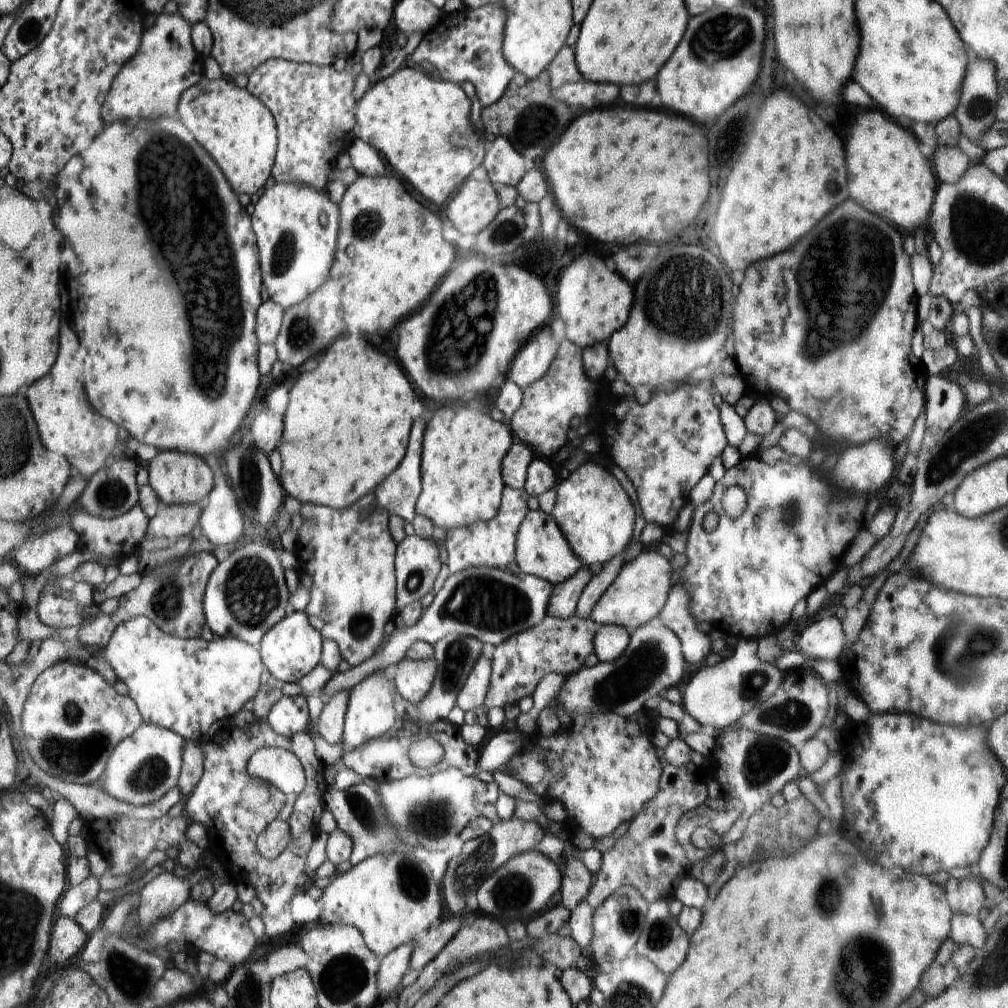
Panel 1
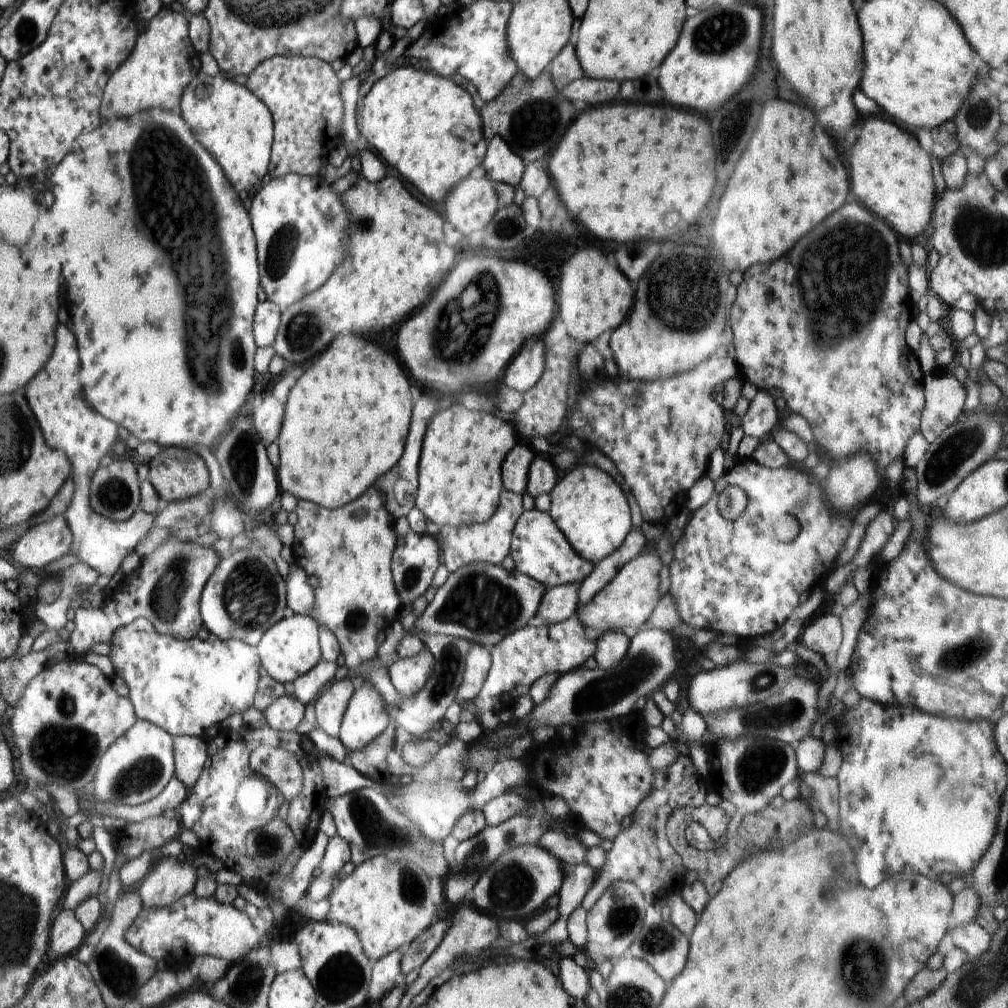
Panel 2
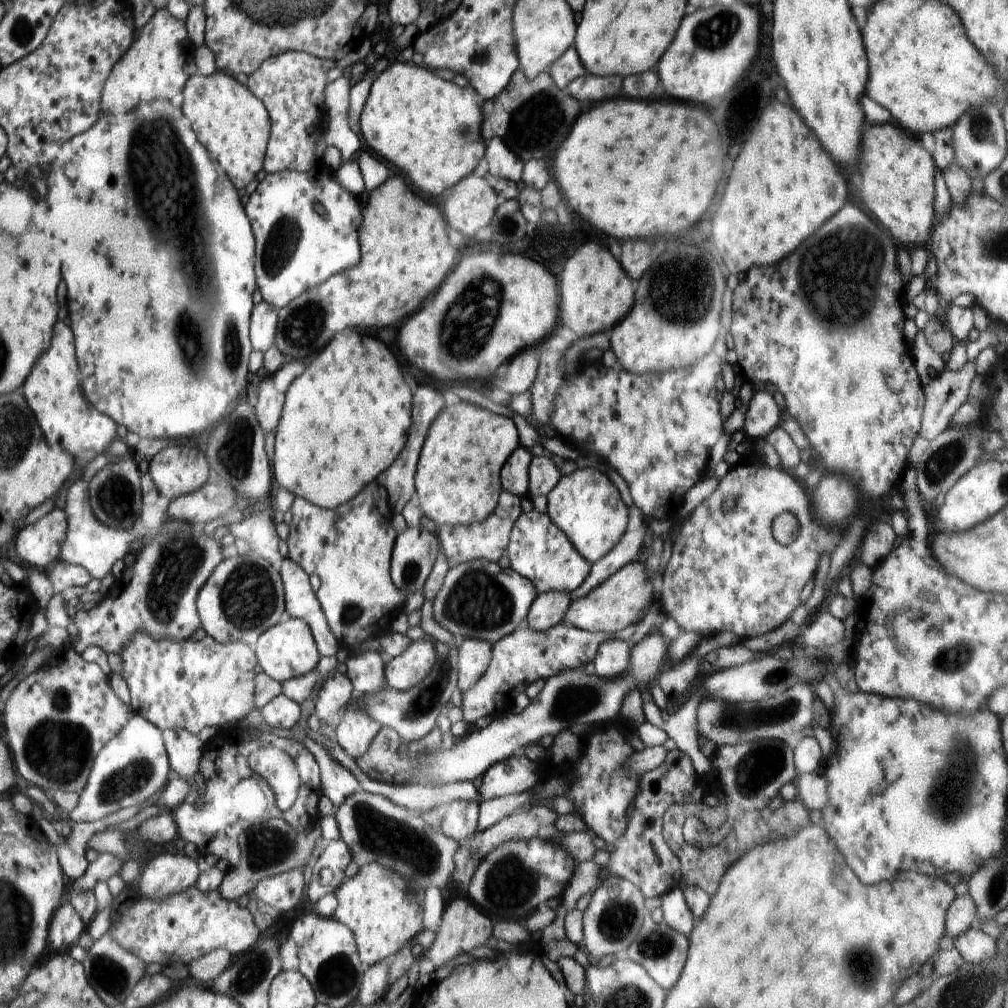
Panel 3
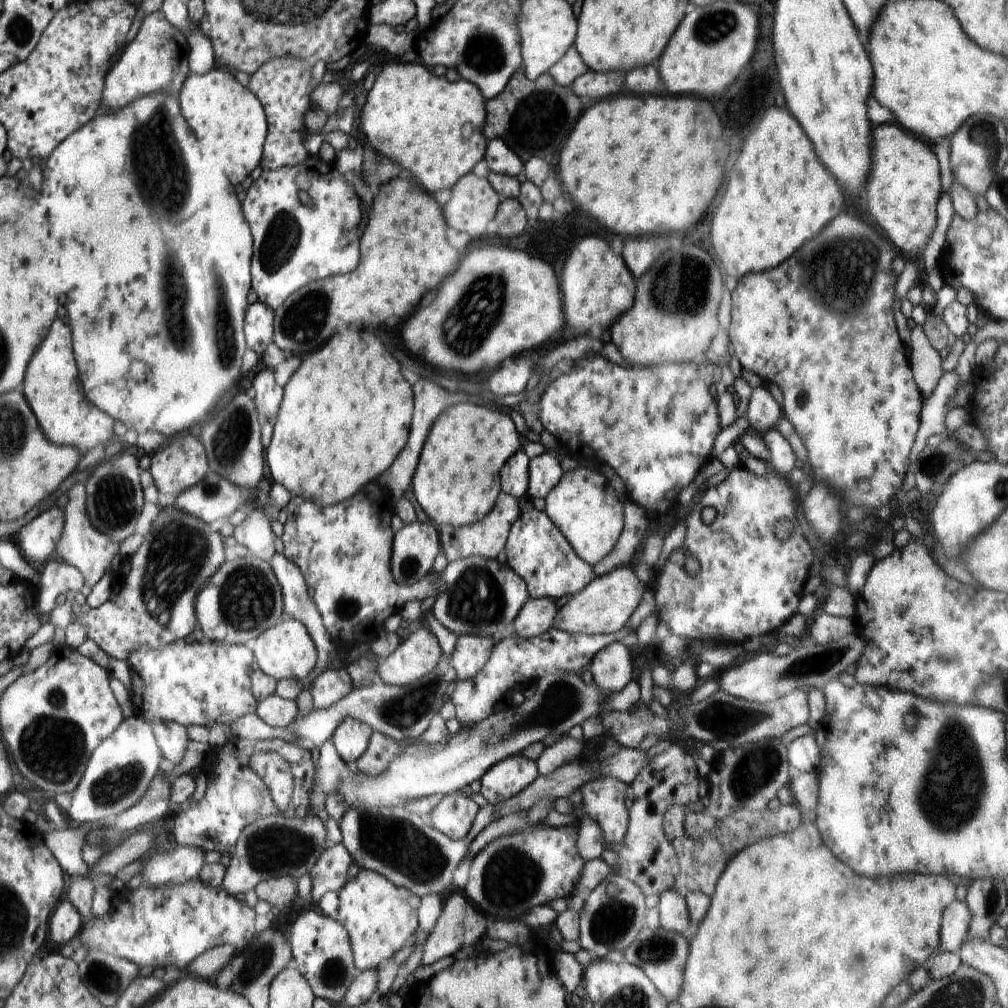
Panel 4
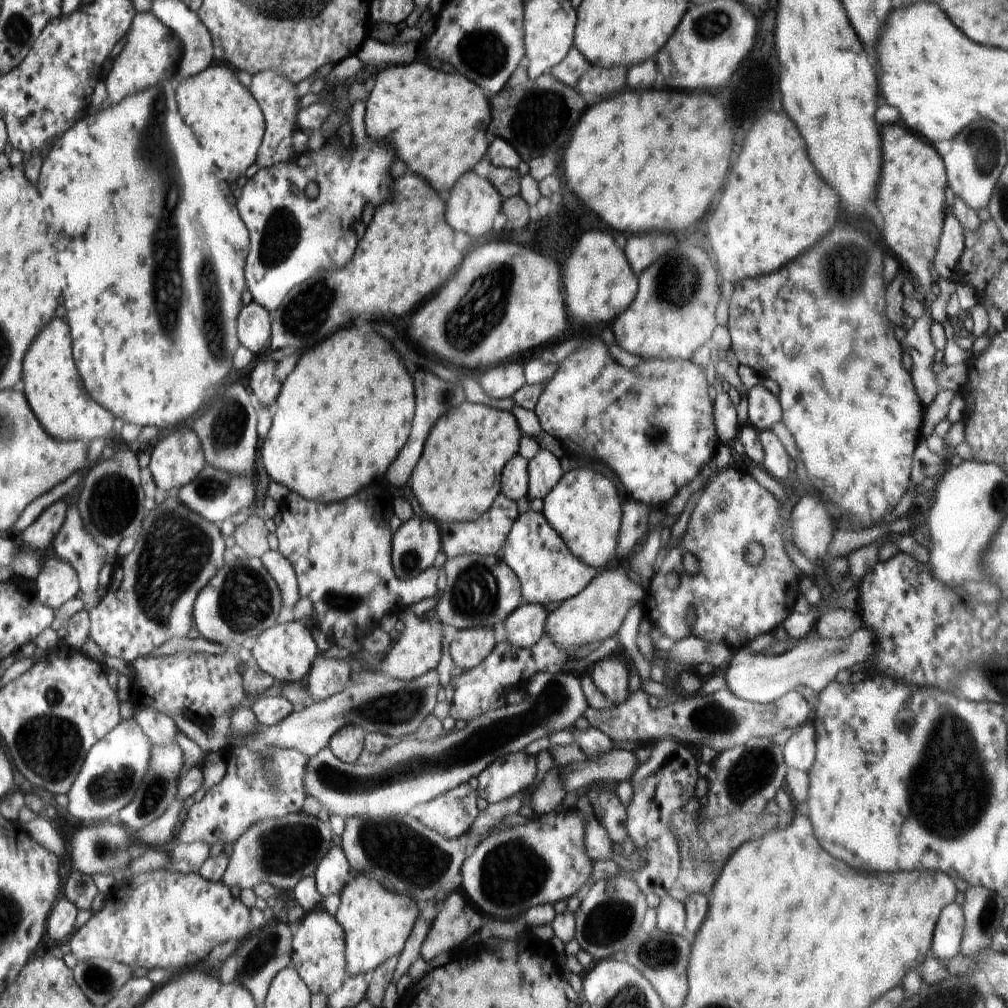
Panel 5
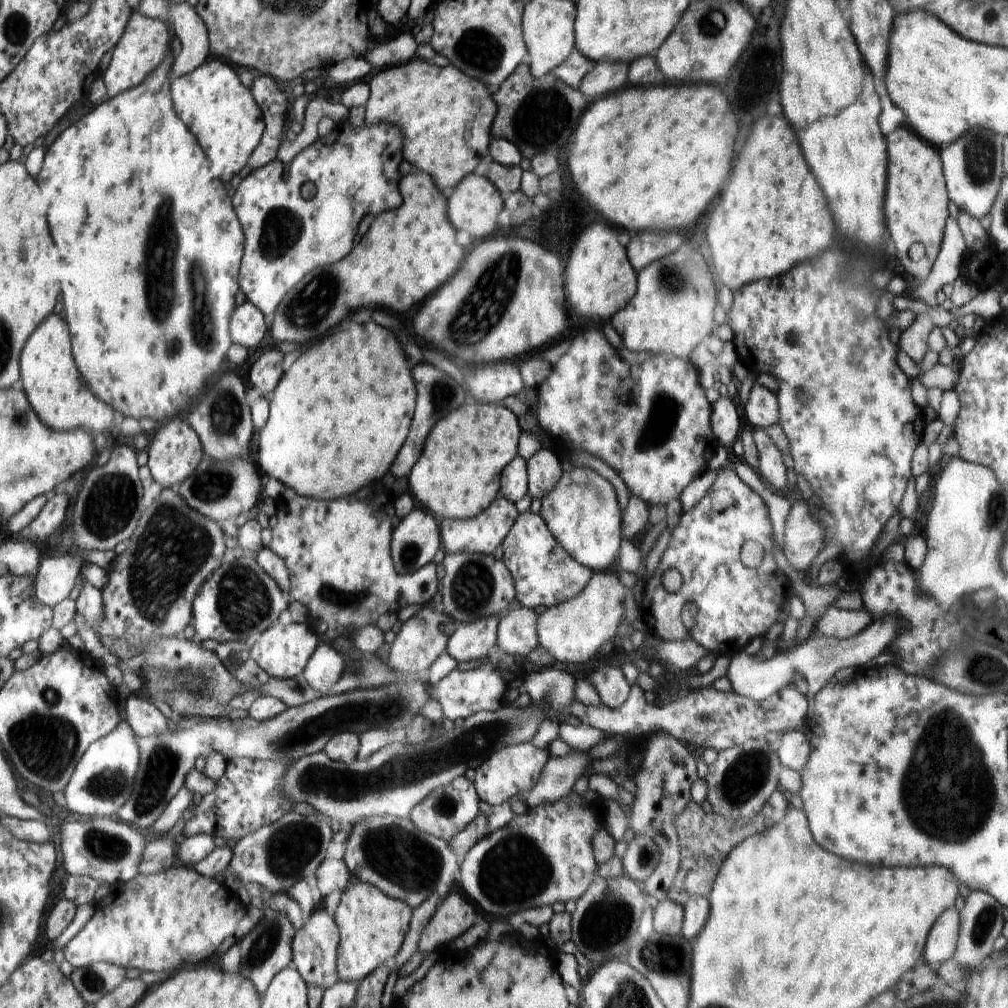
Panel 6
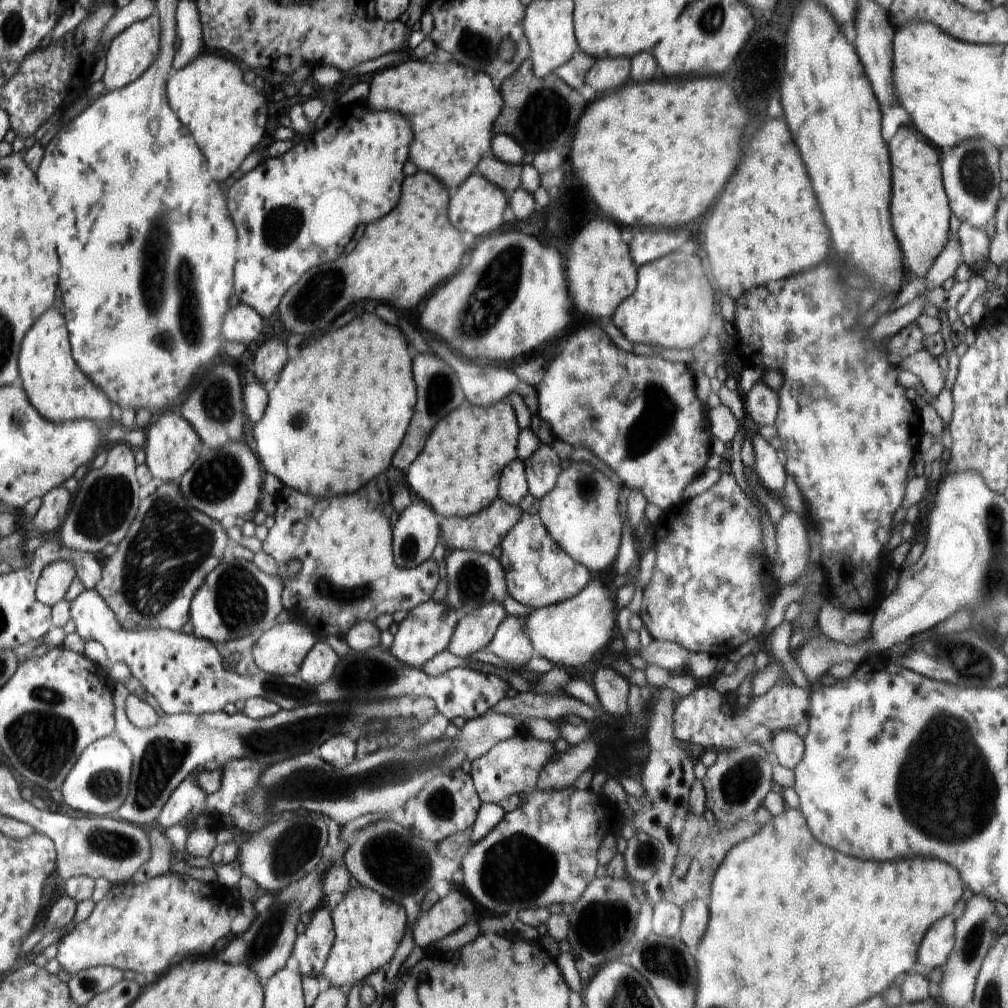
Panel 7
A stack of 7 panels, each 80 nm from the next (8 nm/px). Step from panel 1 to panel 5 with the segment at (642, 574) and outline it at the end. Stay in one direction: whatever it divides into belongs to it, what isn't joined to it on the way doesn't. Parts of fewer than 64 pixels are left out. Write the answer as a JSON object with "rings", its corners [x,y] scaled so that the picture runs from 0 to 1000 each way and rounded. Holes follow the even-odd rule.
{"rings":[[[607,564],[593,569],[571,591],[561,595],[542,612],[541,627],[556,643],[572,644],[585,636],[599,636],[611,631],[621,609],[641,592],[641,581],[629,578],[619,564]]]}

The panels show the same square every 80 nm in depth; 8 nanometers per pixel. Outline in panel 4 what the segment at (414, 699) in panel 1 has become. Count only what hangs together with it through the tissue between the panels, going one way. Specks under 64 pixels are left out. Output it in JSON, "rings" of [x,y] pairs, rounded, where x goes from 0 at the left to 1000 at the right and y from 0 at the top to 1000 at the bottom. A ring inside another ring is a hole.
{"rings":[[[407,594],[403,597],[398,611],[409,617],[409,621],[407,622],[409,627],[403,635],[400,635],[396,639],[396,642],[387,651],[377,655],[374,659],[374,668],[383,679],[393,681],[407,680],[433,664],[435,656],[438,655],[439,649],[435,634],[414,617],[416,611],[415,600],[417,597],[417,594]]]}

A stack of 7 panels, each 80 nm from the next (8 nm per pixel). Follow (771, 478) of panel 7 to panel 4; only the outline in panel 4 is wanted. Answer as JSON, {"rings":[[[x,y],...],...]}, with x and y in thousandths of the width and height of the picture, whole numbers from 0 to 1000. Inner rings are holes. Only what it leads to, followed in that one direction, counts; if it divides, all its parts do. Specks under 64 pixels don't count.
{"rings":[[[771,425],[764,426],[756,432],[758,440],[764,447],[764,454],[761,458],[763,466],[782,473],[786,464],[790,462],[790,450],[786,442]]]}

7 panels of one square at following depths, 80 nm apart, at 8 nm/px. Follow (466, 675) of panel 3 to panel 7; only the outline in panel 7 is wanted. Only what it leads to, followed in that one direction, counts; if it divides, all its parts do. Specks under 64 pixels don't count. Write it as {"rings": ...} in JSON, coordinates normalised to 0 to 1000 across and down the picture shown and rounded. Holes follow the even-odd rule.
{"rings":[[[482,598],[472,608],[456,610],[452,627],[445,637],[445,646],[454,653],[466,653],[484,641],[494,620],[502,613],[498,598]]]}

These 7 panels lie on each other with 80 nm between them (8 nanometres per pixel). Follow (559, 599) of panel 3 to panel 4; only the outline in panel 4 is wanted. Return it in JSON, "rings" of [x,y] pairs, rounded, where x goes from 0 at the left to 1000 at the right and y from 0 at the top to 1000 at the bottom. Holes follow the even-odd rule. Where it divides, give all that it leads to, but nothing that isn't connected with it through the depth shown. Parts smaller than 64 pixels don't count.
{"rings":[[[528,593],[517,605],[513,615],[508,619],[513,630],[533,632],[551,622],[555,603],[552,595],[545,593]]]}

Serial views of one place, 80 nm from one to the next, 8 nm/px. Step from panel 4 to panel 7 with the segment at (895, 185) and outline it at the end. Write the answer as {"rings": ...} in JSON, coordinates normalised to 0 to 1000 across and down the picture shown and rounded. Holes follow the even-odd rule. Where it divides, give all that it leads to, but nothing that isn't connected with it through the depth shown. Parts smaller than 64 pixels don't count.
{"rings":[[[893,125],[880,141],[884,165],[883,214],[885,228],[894,248],[899,269],[913,277],[923,268],[942,234],[941,216],[944,214],[938,191],[934,170],[933,150],[916,137],[905,125]]]}

